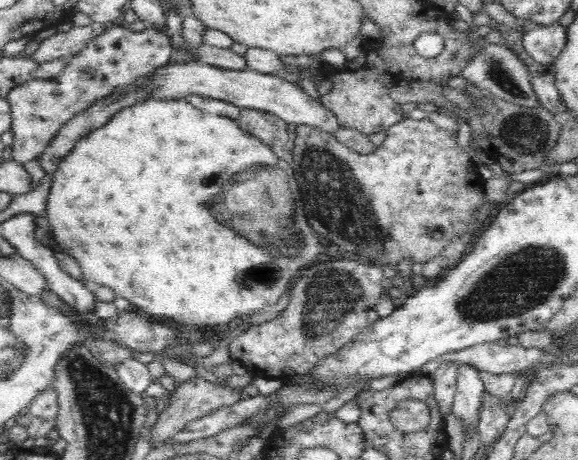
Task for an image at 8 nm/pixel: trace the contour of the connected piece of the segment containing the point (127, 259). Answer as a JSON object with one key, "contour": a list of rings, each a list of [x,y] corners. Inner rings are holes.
{"contour":[[[147,99],[147,100],[143,100],[143,101],[137,101],[137,102],[135,102],[135,104],[131,104],[131,106],[125,106],[125,108],[122,108],[122,109],[121,109],[121,110],[118,110],[118,111],[117,111],[117,112],[116,112],[116,113],[115,113],[115,114],[114,114],[114,115],[113,115],[113,116],[112,116],[112,117],[111,117],[111,118],[110,118],[110,119],[109,119],[109,122],[107,122],[107,124],[104,124],[104,125],[103,125],[103,126],[102,126],[102,127],[99,127],[99,128],[96,128],[96,129],[95,129],[95,130],[92,130],[92,131],[91,131],[91,132],[89,132],[89,134],[88,134],[88,135],[87,135],[87,136],[83,136],[83,138],[81,138],[81,140],[79,140],[79,142],[77,142],[77,144],[75,144],[75,146],[74,146],[74,148],[73,148],[73,150],[71,150],[71,152],[69,152],[69,154],[67,154],[67,156],[64,156],[64,157],[63,157],[63,160],[61,160],[61,162],[59,162],[59,166],[58,166],[58,167],[57,167],[57,170],[55,170],[55,172],[54,172],[54,173],[53,173],[53,176],[52,176],[52,180],[53,180],[53,184],[51,184],[51,186],[50,186],[50,189],[49,189],[49,194],[48,194],[48,197],[47,197],[47,203],[46,203],[46,218],[47,218],[47,221],[48,221],[48,222],[49,222],[49,225],[50,225],[50,227],[51,227],[51,235],[52,235],[52,236],[53,236],[53,239],[54,239],[54,242],[55,242],[55,243],[56,243],[56,249],[58,249],[58,250],[60,250],[60,251],[61,251],[61,250],[63,250],[63,252],[65,252],[65,254],[69,254],[69,256],[73,256],[73,258],[77,258],[77,262],[79,262],[79,264],[81,264],[81,268],[83,268],[83,276],[82,276],[82,282],[85,282],[85,278],[87,278],[87,280],[95,280],[95,282],[97,282],[97,284],[101,284],[101,285],[102,285],[102,286],[103,286],[103,287],[108,287],[108,288],[109,288],[109,289],[110,289],[110,290],[111,290],[111,291],[112,291],[112,292],[113,292],[113,293],[114,293],[114,294],[115,294],[115,295],[116,295],[116,297],[121,297],[121,298],[127,298],[127,300],[128,300],[128,302],[129,302],[129,303],[130,303],[130,304],[131,304],[131,306],[137,306],[137,310],[143,310],[143,313],[144,313],[144,314],[147,314],[147,315],[150,315],[150,316],[151,316],[151,317],[152,317],[152,316],[159,316],[159,318],[163,318],[163,320],[173,320],[173,322],[177,322],[177,324],[181,324],[181,326],[183,326],[183,324],[197,324],[197,326],[215,326],[215,324],[231,324],[231,322],[233,322],[233,320],[237,320],[237,318],[243,318],[243,314],[245,314],[245,316],[249,316],[249,314],[253,314],[253,312],[259,312],[259,310],[263,310],[263,308],[265,308],[265,306],[269,306],[269,304],[277,304],[277,300],[279,300],[279,298],[281,298],[281,296],[283,296],[283,294],[285,294],[285,290],[290,290],[290,284],[291,284],[291,283],[293,283],[293,282],[295,282],[295,278],[296,278],[296,277],[297,277],[297,276],[298,276],[298,271],[299,271],[299,270],[300,270],[300,269],[303,269],[303,268],[304,268],[304,267],[305,267],[305,266],[307,266],[307,264],[311,264],[311,263],[312,263],[312,262],[315,262],[315,260],[317,260],[317,258],[321,258],[321,256],[323,256],[323,258],[327,258],[327,257],[326,257],[326,252],[323,252],[323,248],[327,248],[327,244],[323,244],[323,238],[321,238],[321,237],[320,237],[320,236],[317,236],[317,234],[313,234],[313,230],[311,230],[311,225],[310,225],[310,224],[309,224],[309,223],[308,223],[308,220],[307,220],[307,219],[306,219],[306,217],[305,217],[305,216],[304,216],[304,212],[303,212],[303,208],[301,208],[301,206],[302,206],[302,205],[301,205],[301,200],[299,200],[299,189],[298,189],[298,186],[297,186],[297,184],[296,184],[296,183],[295,183],[295,179],[294,179],[294,177],[293,177],[293,176],[292,176],[292,175],[291,175],[291,172],[289,172],[289,169],[290,169],[290,167],[289,167],[289,166],[288,166],[288,164],[287,164],[287,161],[286,161],[286,160],[285,160],[285,161],[283,161],[283,160],[281,160],[281,159],[279,159],[279,157],[278,157],[278,156],[275,156],[275,153],[274,153],[274,152],[273,152],[273,151],[272,151],[272,150],[271,150],[271,147],[268,147],[268,146],[267,146],[267,145],[266,145],[266,144],[265,144],[265,143],[263,143],[263,141],[262,141],[262,140],[259,140],[259,139],[257,139],[257,138],[255,138],[255,137],[254,137],[254,136],[253,136],[253,135],[251,135],[251,134],[250,134],[250,133],[246,133],[246,132],[245,132],[245,131],[243,131],[243,129],[242,129],[242,128],[241,128],[241,127],[240,127],[240,126],[239,126],[239,125],[238,125],[238,124],[237,124],[237,121],[235,121],[235,120],[233,120],[233,119],[230,119],[230,118],[227,118],[227,117],[224,117],[224,116],[219,116],[219,115],[214,115],[214,114],[211,114],[211,113],[207,113],[207,112],[205,112],[205,111],[203,111],[203,110],[201,110],[201,109],[199,109],[199,108],[195,108],[195,107],[194,107],[194,106],[193,106],[193,105],[192,105],[192,104],[191,104],[191,103],[189,103],[189,102],[187,102],[187,101],[186,101],[186,100],[185,100],[185,99],[175,99],[175,100],[153,100],[153,99]],[[253,164],[262,164],[262,166],[263,166],[263,167],[264,167],[264,168],[263,168],[263,169],[262,169],[262,170],[261,170],[261,172],[260,172],[260,171],[258,171],[258,172],[248,172],[248,171],[246,171],[246,170],[251,170],[251,166],[253,166]],[[231,176],[233,176],[233,182],[229,182],[229,186],[227,186],[227,198],[221,198],[221,196],[219,196],[219,194],[223,194],[223,186],[225,186],[225,184],[227,184],[227,180],[229,180],[229,178],[231,178]]]}

